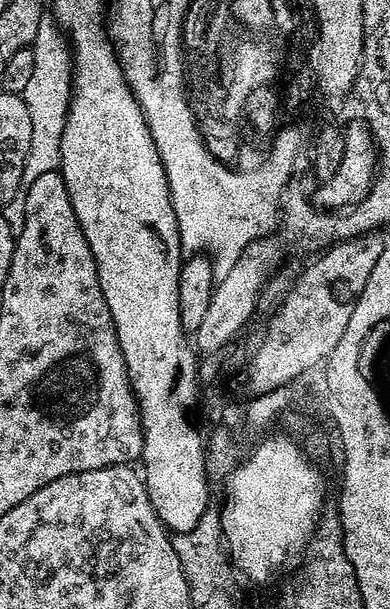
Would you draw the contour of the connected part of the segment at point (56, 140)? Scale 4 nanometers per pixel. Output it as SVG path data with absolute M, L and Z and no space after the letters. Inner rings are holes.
M43 17L39 21L39 33L35 33L32 49L35 53L35 69L23 92L27 113L31 113L31 149L24 162L22 177L22 182L25 183L60 168L63 125L69 111L69 96L73 86L71 44L65 32L52 18Z

